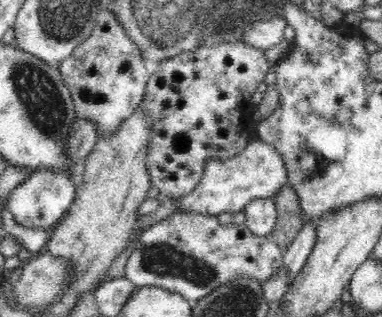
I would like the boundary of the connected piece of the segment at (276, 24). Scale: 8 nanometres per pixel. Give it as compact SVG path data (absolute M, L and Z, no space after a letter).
M279 16L270 20L255 22L243 32L243 42L263 51L270 50L284 40L287 25L287 20Z

